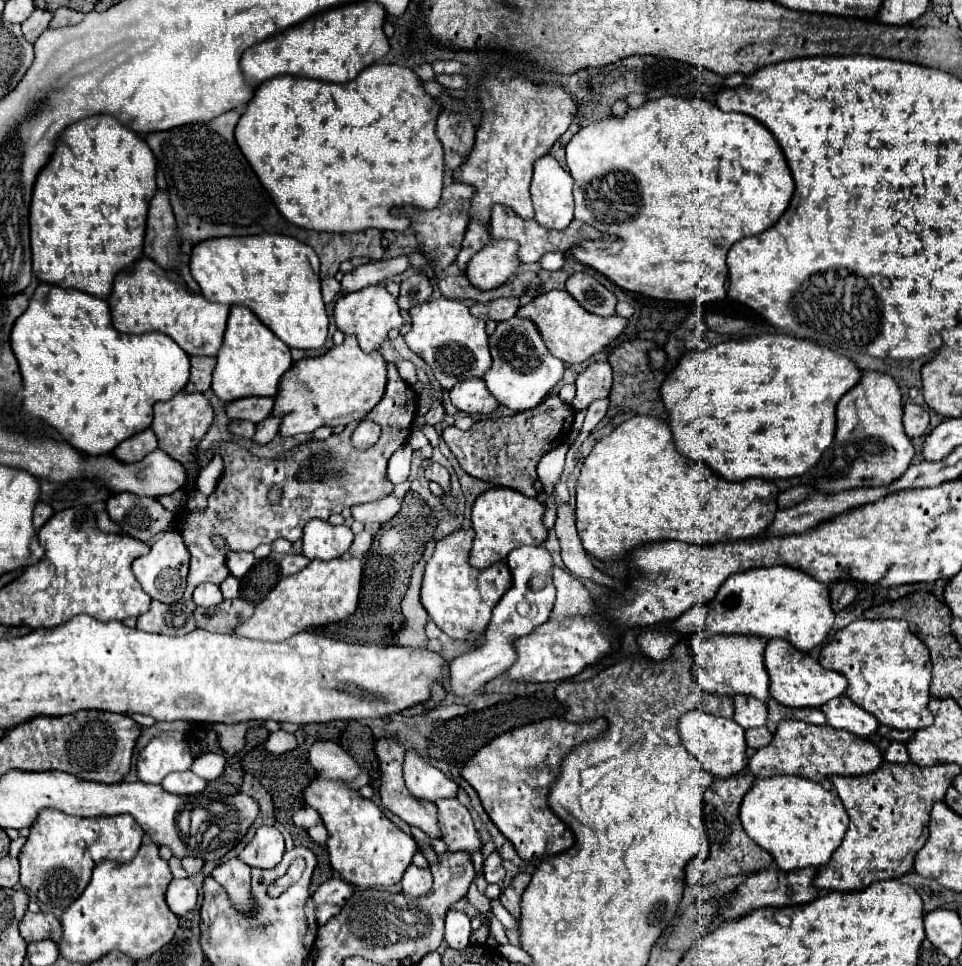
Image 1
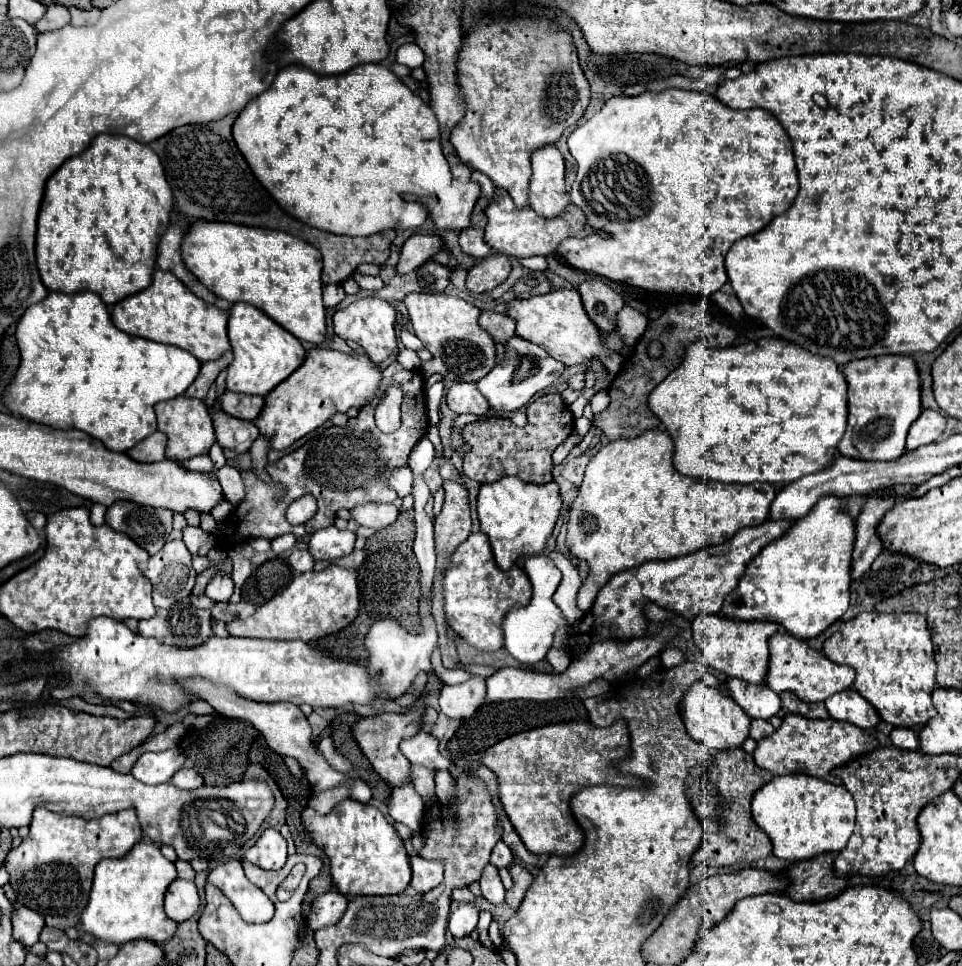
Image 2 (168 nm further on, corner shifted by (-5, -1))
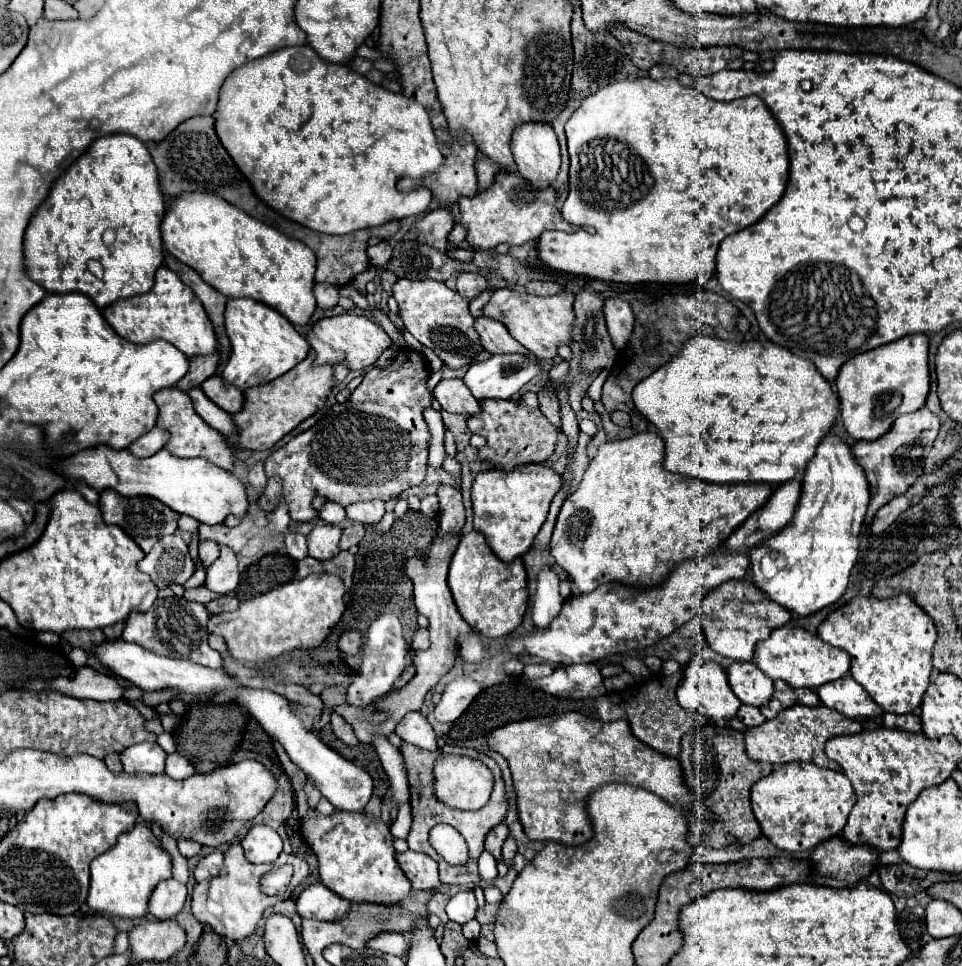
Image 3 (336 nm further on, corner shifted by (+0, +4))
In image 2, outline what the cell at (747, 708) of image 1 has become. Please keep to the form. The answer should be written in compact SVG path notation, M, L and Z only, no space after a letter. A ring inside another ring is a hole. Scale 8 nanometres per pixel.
M729 678L725 686L727 686L731 698L751 718L769 720L781 708L779 696L773 690L769 690L769 686L765 686L765 684L749 684L749 682L741 682L739 678Z

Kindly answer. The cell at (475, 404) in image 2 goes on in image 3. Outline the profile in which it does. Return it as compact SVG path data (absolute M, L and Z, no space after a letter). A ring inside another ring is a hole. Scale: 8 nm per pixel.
M462 379L440 381L434 389L434 399L448 413L462 413L462 415L480 413L480 403L474 399L474 395L470 393L470 389L464 385Z

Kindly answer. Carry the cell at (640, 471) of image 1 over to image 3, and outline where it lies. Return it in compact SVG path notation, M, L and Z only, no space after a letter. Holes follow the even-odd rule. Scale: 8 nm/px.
M646 431L630 439L608 441L598 447L578 489L564 501L550 541L550 553L564 567L580 593L588 593L602 583L620 581L632 587L648 587L662 581L674 563L688 557L704 557L724 545L756 509L760 509L772 489L770 485L720 485L690 479L688 475L664 469L664 441L658 433Z

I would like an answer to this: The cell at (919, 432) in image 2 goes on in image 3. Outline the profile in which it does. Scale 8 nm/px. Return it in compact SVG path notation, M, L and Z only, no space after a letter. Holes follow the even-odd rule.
M922 407L920 411L908 413L904 417L896 419L896 425L892 425L892 429L880 437L880 441L856 441L852 445L852 453L856 457L856 461L860 463L860 467L866 473L868 479L868 487L870 487L870 505L866 511L866 523L864 523L864 535L872 535L870 531L870 523L876 515L876 511L888 503L892 497L902 495L924 471L924 459L932 449L932 443L938 437L938 429L940 429L940 419L928 411L926 407Z

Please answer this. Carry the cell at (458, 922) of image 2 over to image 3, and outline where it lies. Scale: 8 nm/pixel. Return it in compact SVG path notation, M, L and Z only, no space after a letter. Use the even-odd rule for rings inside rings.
M458 891L446 905L448 919L454 921L454 923L460 923L460 925L474 919L476 909L478 909L478 905L476 905L472 891Z

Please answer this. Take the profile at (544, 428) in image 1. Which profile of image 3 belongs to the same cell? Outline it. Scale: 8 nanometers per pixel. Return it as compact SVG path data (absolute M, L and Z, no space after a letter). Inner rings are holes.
M488 399L488 401L482 401L480 405L482 405L482 411L468 419L468 429L486 439L486 445L478 449L480 461L492 463L494 469L512 471L512 469L518 469L520 465L544 463L554 455L560 431L542 415L536 403L528 403L524 399L516 403L512 399L508 401Z

